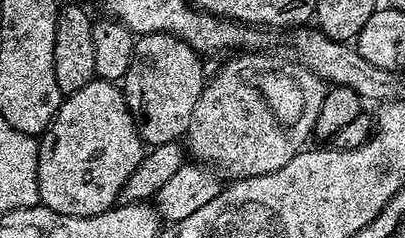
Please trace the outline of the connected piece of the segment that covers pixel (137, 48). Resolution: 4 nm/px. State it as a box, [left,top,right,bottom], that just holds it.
[120,32,204,148]

